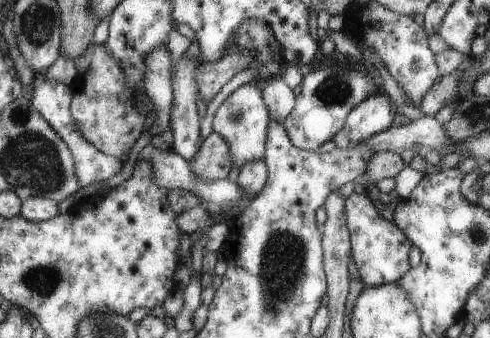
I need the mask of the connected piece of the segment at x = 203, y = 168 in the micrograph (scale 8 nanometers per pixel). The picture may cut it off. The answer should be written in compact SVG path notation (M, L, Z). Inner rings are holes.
M211 132L194 157L187 161L189 170L203 182L223 180L231 169L228 146L221 135Z

